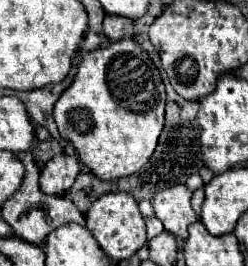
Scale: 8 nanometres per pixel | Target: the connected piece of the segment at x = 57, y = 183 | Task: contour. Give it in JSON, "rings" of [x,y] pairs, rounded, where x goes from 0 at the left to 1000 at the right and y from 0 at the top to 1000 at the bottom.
{"rings":[[[222,583],[165,643],[157,703],[190,733],[254,733],[319,658],[319,605],[302,583]]]}

